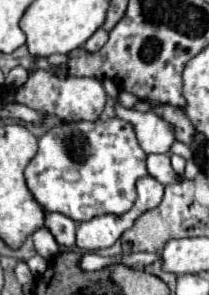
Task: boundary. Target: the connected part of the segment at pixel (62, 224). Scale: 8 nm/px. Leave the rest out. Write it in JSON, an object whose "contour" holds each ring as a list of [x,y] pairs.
{"contour":[[[47,213],[45,215],[45,227],[51,231],[51,235],[55,237],[55,241],[59,245],[65,247],[73,247],[75,245],[75,229],[77,223],[61,213]]]}

